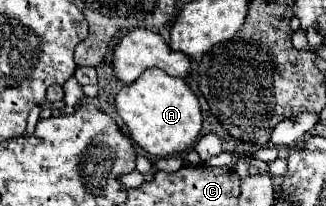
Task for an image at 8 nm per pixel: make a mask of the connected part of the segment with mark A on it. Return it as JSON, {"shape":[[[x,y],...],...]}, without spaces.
{"shape":[[[147,69],[135,83],[125,85],[115,97],[115,109],[129,129],[131,139],[153,157],[185,153],[199,137],[201,107],[189,85],[161,69]]]}

